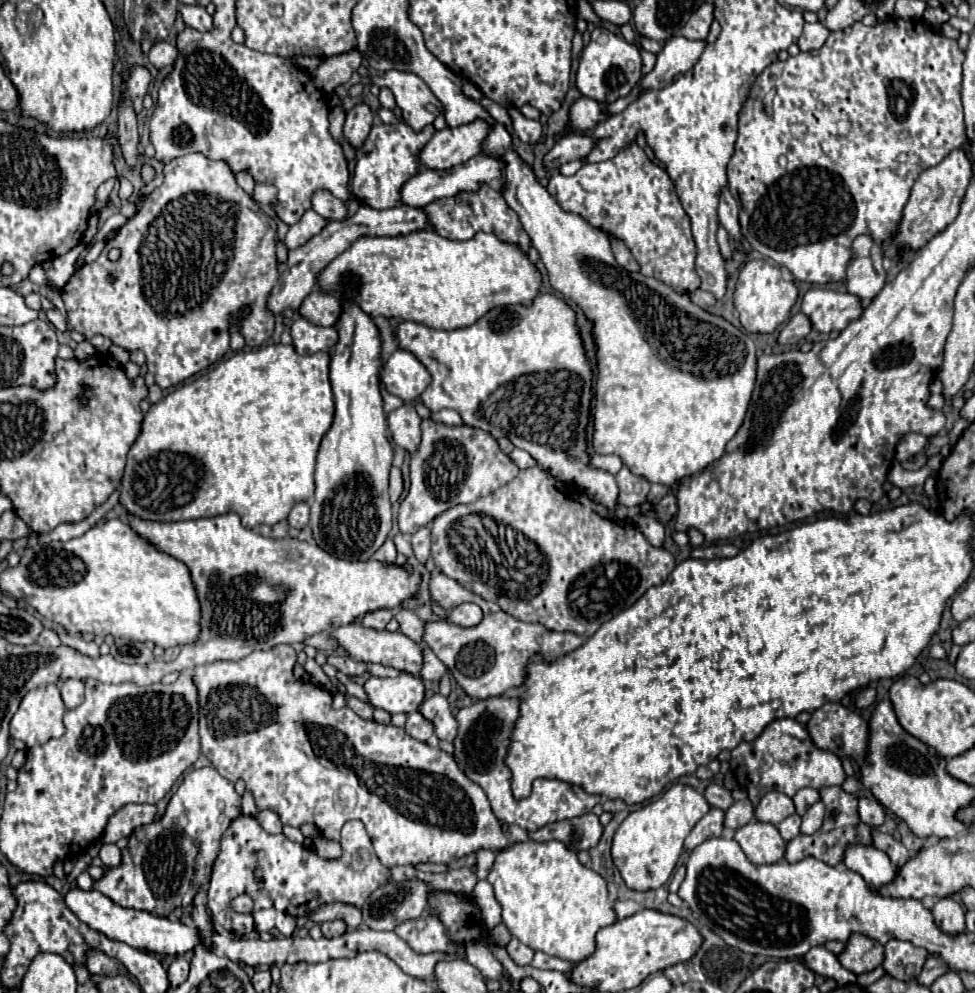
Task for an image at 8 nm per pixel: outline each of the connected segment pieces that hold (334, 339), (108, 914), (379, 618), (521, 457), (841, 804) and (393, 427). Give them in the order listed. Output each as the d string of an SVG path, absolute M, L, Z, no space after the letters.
M298 317L292 323L292 339L294 347L300 355L312 355L318 351L332 351L338 343L338 329L336 327L318 327L308 323L304 317Z
M76 887L66 893L64 901L78 915L78 919L84 921L94 931L100 931L108 935L108 939L118 939L142 951L150 951L158 955L186 955L188 951L194 951L194 947L202 939L200 931L196 931L194 925L184 925L182 921L172 919L172 917L156 917L148 911L122 909L98 891L82 891Z
M378 609L378 611L374 611L374 613L364 615L364 617L362 617L362 625L364 625L364 627L372 627L372 629L376 629L376 631L384 631L386 625L388 625L388 621L390 621L392 617L394 617L392 611L388 611L388 609Z
M514 449L514 451L510 453L510 459L512 459L520 469L528 469L528 467L536 465L536 461L534 461L526 451L522 451L522 449Z
M824 787L820 789L820 799L826 805L826 817L822 827L812 835L798 835L788 841L784 859L788 863L798 863L806 857L816 857L828 865L838 865L844 861L844 851L848 845L872 845L872 827L860 821L858 815L858 797L844 793L840 787Z
M404 403L400 409L388 415L388 429L392 431L392 439L398 447L406 449L408 453L416 451L420 445L420 425L422 419L414 409L414 403Z

